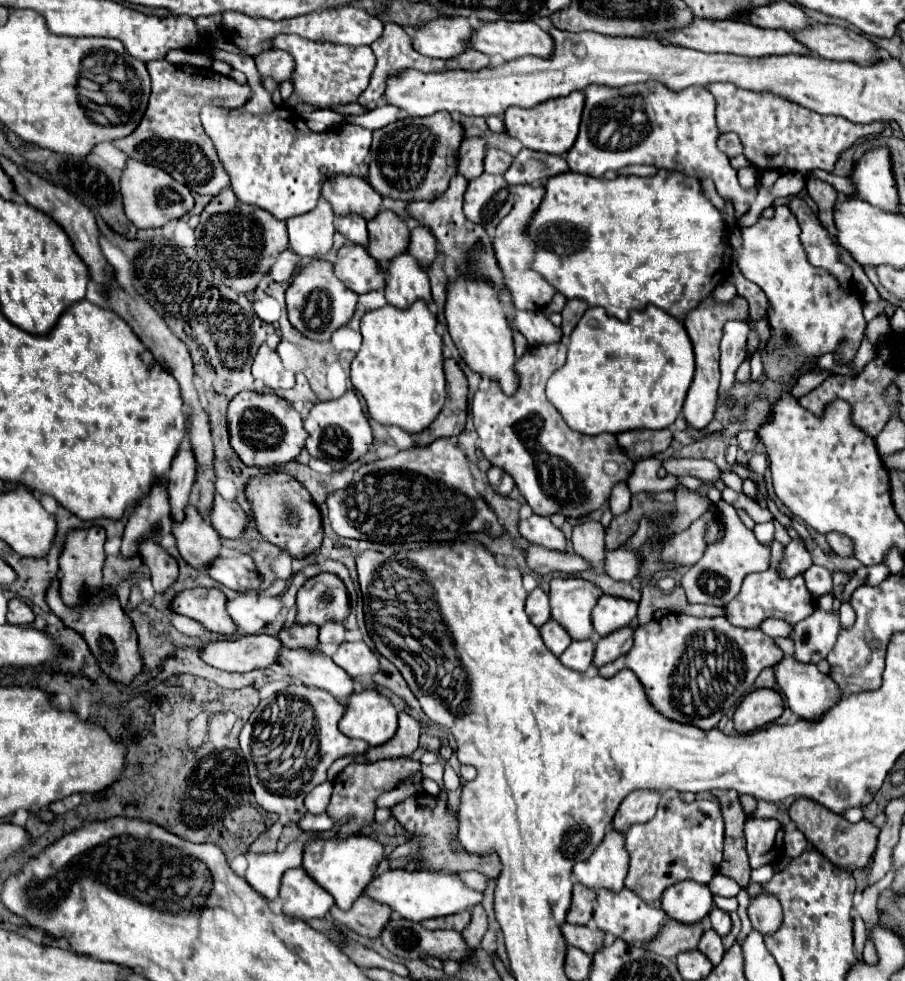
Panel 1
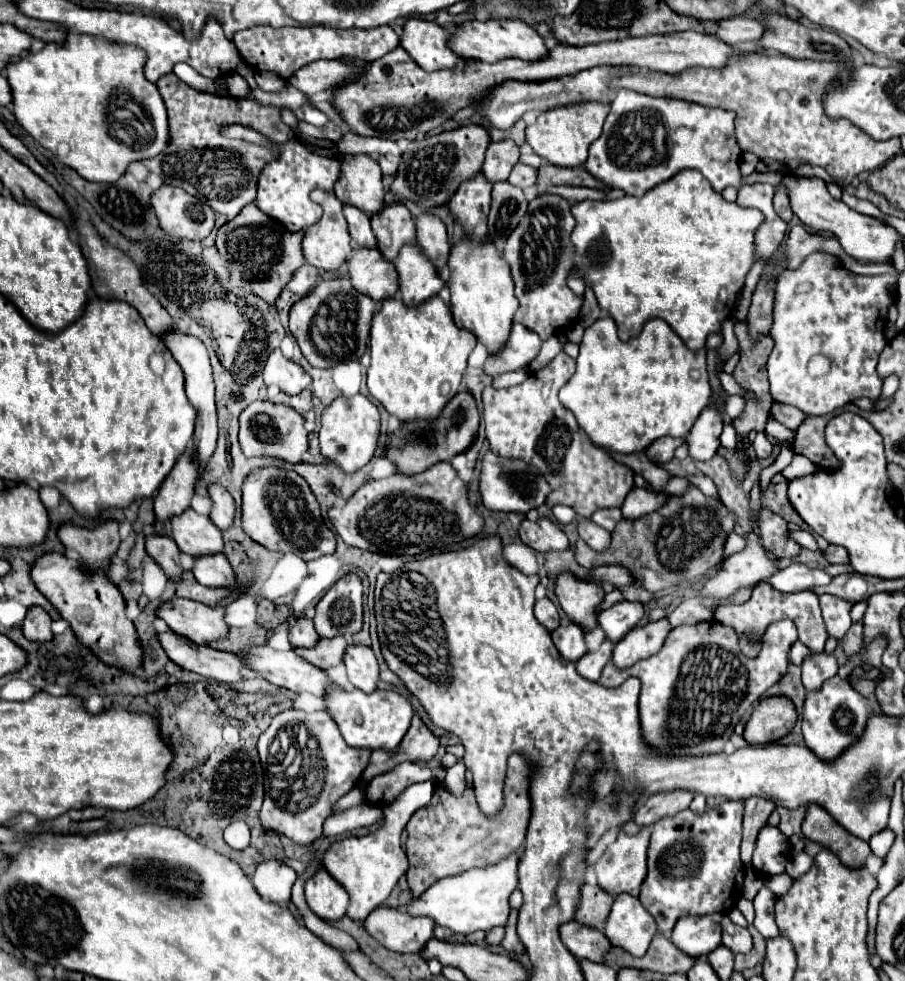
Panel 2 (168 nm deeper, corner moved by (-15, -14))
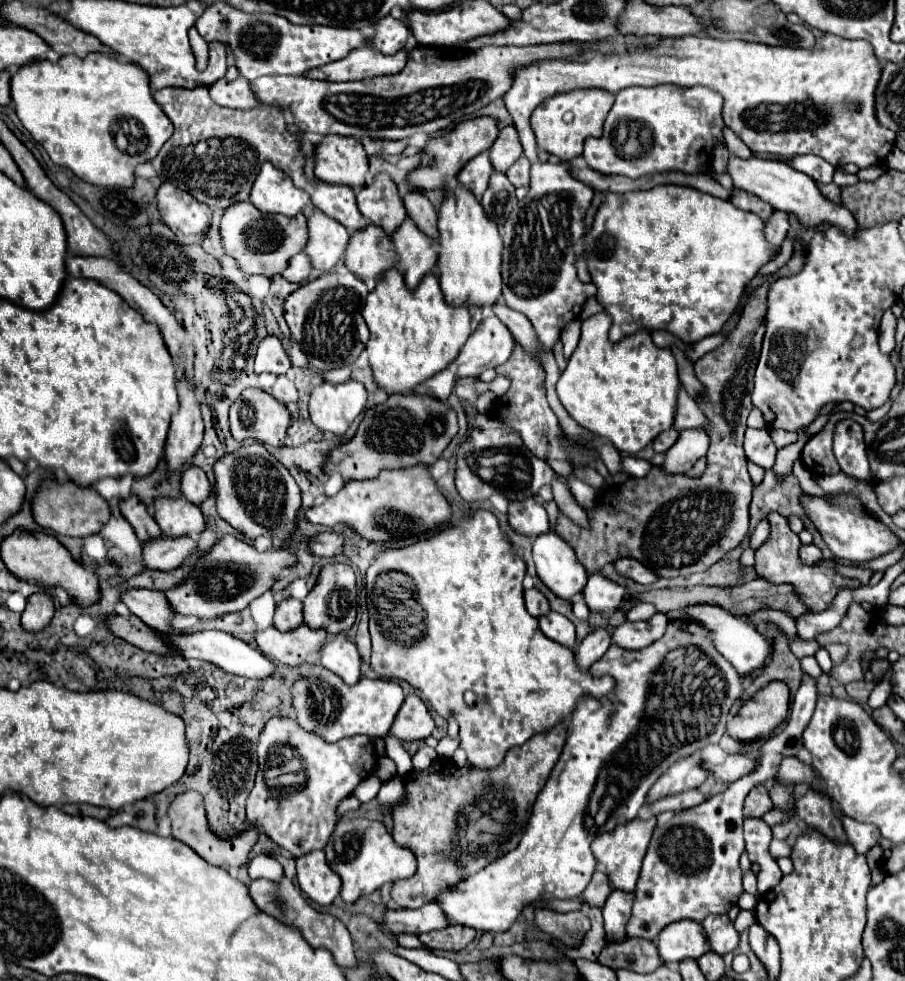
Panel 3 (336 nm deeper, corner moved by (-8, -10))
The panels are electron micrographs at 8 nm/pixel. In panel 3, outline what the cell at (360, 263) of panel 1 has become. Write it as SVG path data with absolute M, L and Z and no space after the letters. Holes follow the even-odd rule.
M366 226L350 236L344 252L346 268L360 280L380 280L384 272L394 268L396 250L392 240L376 226Z

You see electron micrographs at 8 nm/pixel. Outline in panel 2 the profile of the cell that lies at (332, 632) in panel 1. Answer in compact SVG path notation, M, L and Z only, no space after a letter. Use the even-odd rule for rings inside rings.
M343 636L335 638L319 638L313 648L293 648L295 654L299 654L309 664L325 670L329 666L337 666L343 660L343 650L347 648L347 642Z

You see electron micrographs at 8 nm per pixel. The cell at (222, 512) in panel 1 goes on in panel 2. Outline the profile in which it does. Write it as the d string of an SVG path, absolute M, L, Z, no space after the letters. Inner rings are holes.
M209 484L207 492L209 492L209 498L213 502L209 518L213 520L213 524L219 530L227 530L227 526L233 524L233 516L235 516L235 504L233 504L231 494L221 484Z

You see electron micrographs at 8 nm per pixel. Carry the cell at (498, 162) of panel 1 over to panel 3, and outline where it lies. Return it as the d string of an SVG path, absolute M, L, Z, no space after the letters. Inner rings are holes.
M522 156L518 162L514 162L508 172L506 172L508 180L518 188L518 186L526 186L530 182L530 160L526 156Z

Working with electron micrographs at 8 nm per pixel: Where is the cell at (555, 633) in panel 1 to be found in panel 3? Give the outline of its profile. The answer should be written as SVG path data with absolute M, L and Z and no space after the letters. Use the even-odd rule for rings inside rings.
M548 612L546 616L542 616L540 620L540 630L554 642L566 646L566 648L574 648L576 644L576 630L574 630L574 624L558 614L558 612Z

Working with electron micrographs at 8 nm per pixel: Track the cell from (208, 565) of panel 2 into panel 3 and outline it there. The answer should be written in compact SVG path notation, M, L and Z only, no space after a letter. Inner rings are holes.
M162 536L158 540L146 542L142 548L144 548L144 562L148 568L174 570L180 568L196 552L196 540Z

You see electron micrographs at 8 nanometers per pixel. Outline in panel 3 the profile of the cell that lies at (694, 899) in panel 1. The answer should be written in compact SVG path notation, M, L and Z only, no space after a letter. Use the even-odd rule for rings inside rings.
M692 920L672 922L658 936L658 950L664 962L682 962L686 958L700 958L710 950L704 928Z

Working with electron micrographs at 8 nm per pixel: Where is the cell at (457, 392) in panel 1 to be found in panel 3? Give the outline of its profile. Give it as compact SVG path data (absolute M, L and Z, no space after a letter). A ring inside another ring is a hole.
M396 394L364 412L354 438L330 452L324 470L342 474L346 480L364 480L376 478L382 470L412 468L420 462L434 464L456 434L458 414L446 402L424 394Z

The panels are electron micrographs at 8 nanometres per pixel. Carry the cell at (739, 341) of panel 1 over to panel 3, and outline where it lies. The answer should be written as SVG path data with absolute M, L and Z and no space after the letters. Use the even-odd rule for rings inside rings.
M774 212L772 218L770 218L770 222L768 222L766 228L764 228L764 236L766 236L766 240L768 240L776 250L780 250L784 238L786 238L786 234L788 234L788 228L790 228L790 226L788 226L788 214L784 214L784 212Z

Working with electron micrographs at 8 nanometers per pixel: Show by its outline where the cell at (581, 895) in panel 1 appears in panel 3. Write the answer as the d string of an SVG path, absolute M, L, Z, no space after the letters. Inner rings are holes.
M598 868L590 880L590 884L586 886L586 890L578 896L578 900L582 900L586 906L596 906L600 908L606 898L610 896L612 888L610 888L610 882L608 882L608 876L604 874L602 868Z

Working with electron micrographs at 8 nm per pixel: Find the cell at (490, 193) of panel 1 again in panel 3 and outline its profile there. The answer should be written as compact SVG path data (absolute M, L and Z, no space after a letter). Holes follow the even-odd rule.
M492 172L488 190L484 192L484 198L482 198L482 208L484 208L486 216L496 222L498 228L506 222L508 214L512 212L512 208L514 208L516 202L518 202L514 192L516 192L516 188L514 188L512 182L506 178L506 174L502 174L502 172Z

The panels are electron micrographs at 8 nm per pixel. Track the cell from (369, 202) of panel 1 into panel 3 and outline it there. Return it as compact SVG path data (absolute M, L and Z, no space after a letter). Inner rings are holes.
M326 136L316 146L316 178L328 184L342 184L352 190L366 186L368 154L352 136Z

